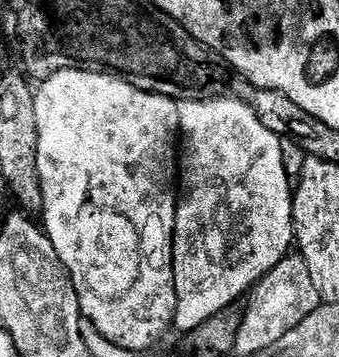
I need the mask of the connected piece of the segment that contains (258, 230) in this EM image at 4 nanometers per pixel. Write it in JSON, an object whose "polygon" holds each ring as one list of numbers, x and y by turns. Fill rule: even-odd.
{"polygon":[[232,95,210,97,208,101,182,101,179,104,179,123,181,136,179,145,179,204,177,218,173,228,173,274,175,275,175,295,177,313,173,316,173,325,181,328,182,334,190,333,199,323,211,319,219,311,230,308,237,300,244,298,253,286,271,271,284,257,290,256,295,241,293,232,293,194,287,171,283,171,283,151,281,138,275,136,255,115,255,111,245,101,239,101]]}

